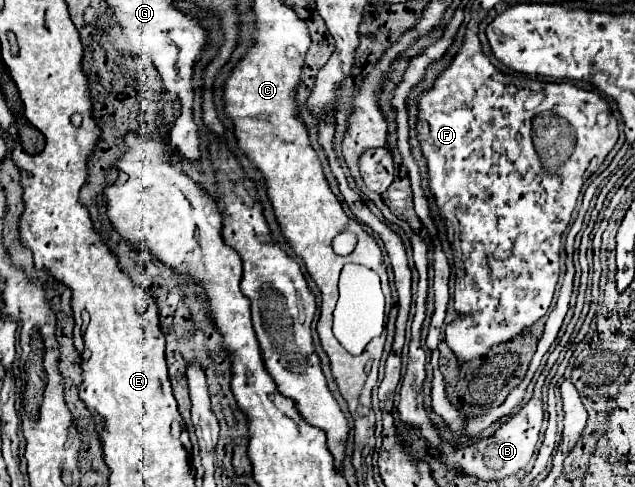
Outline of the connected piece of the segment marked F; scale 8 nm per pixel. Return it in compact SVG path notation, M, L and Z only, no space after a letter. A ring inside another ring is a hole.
M467 32L463 48L459 48L451 64L439 72L433 86L425 90L419 100L415 130L429 168L429 190L439 207L451 196L461 194L455 216L461 226L459 240L463 252L465 282L467 288L477 288L465 290L467 296L457 296L455 292L455 310L461 316L445 328L445 342L455 352L459 362L471 362L485 356L493 346L513 340L525 328L533 326L541 316L547 314L559 278L561 234L571 220L583 186L583 176L593 160L597 162L597 166L601 166L601 162L619 138L617 120L613 118L605 98L601 98L597 92L583 90L571 82L543 83L542 90L545 110L551 110L565 118L573 126L577 138L577 146L571 158L555 174L545 172L531 142L531 120L537 116L537 110L529 110L527 100L539 92L539 82L501 74L481 52L481 42L477 42L475 32ZM523 234L527 238L535 238L535 242L523 246Z

